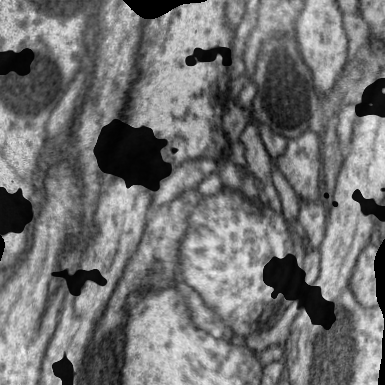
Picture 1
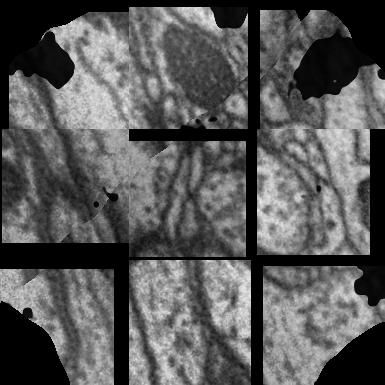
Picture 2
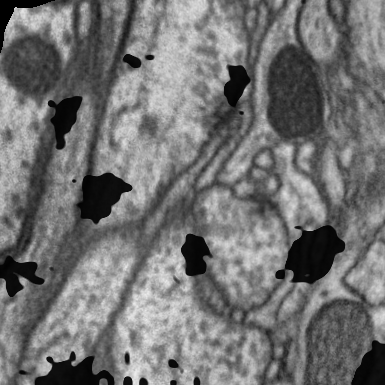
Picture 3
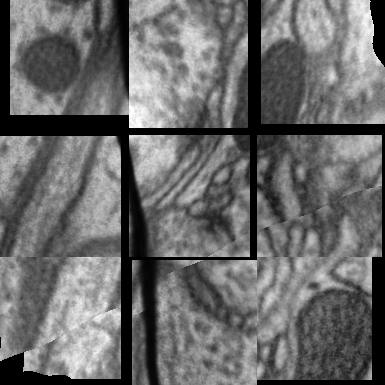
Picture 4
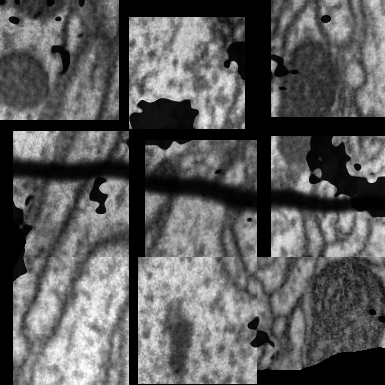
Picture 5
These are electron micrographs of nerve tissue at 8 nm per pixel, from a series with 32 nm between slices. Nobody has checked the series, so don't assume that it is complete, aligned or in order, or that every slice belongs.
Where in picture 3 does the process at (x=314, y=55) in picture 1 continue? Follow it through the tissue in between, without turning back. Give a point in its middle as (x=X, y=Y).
(x=320, y=35)

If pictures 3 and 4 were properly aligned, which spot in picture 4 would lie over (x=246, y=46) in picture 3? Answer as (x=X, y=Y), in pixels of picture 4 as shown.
(x=219, y=45)

